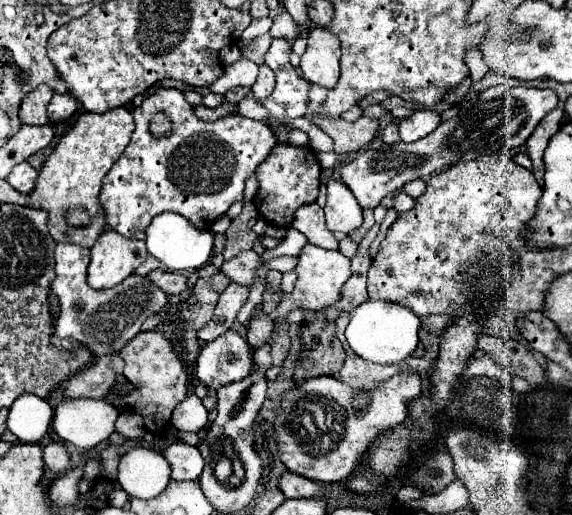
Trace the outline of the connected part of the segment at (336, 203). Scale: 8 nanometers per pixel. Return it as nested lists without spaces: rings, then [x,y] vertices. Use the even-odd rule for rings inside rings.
[[[330,177],[326,185],[328,185],[328,201],[324,207],[326,225],[332,233],[342,231],[348,235],[362,225],[364,221],[362,207],[358,205],[356,197],[342,181]]]

